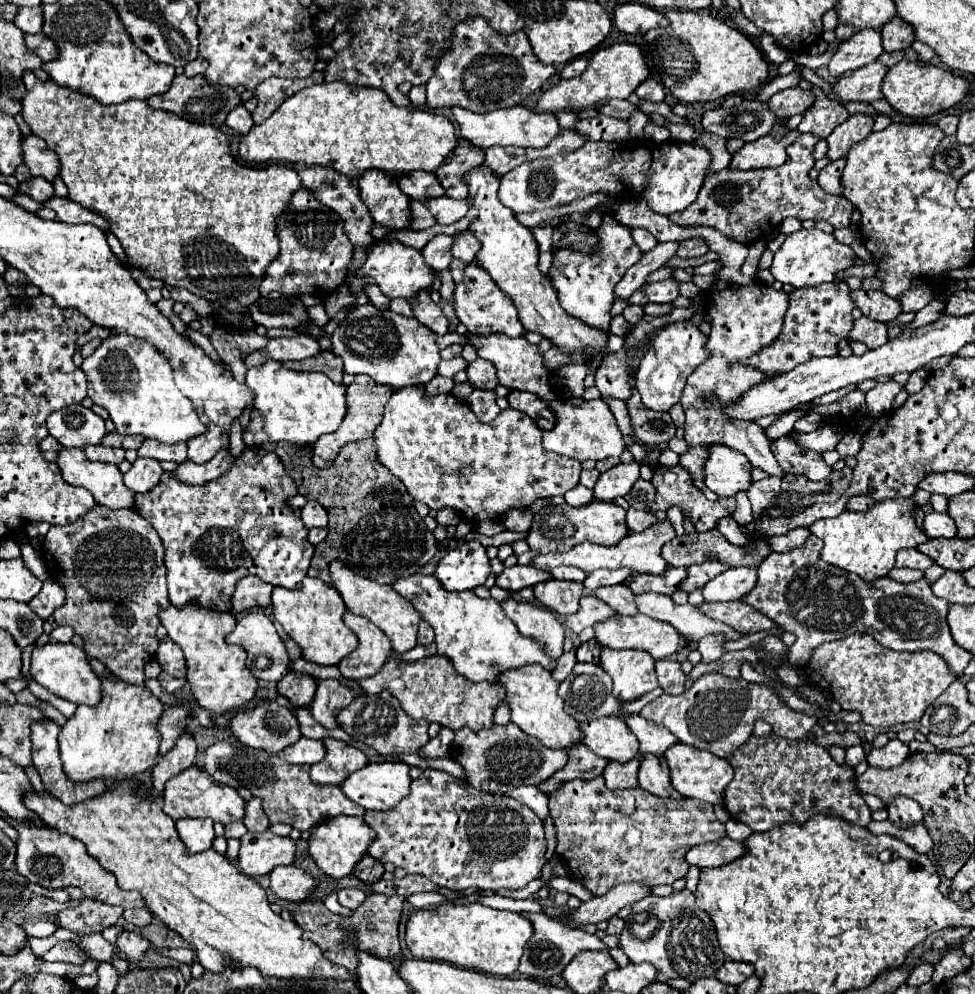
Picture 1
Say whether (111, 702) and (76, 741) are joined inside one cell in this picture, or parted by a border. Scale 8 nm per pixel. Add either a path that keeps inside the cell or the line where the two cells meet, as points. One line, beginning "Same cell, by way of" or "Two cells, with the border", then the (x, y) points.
Same cell, by way of (98, 725)

